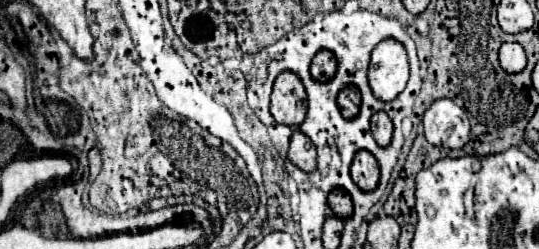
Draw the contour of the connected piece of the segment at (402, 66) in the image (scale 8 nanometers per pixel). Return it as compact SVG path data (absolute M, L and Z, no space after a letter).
M382 40L370 58L368 82L376 98L394 100L408 82L408 54L400 40Z

